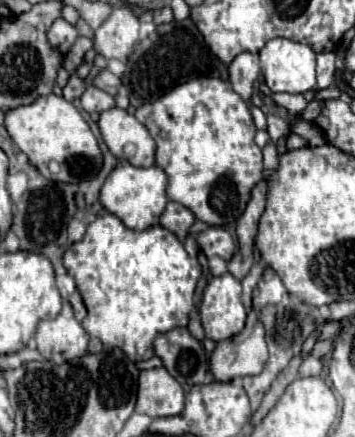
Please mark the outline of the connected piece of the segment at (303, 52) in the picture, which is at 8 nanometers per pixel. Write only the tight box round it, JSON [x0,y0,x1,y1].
[260,38,316,94]

